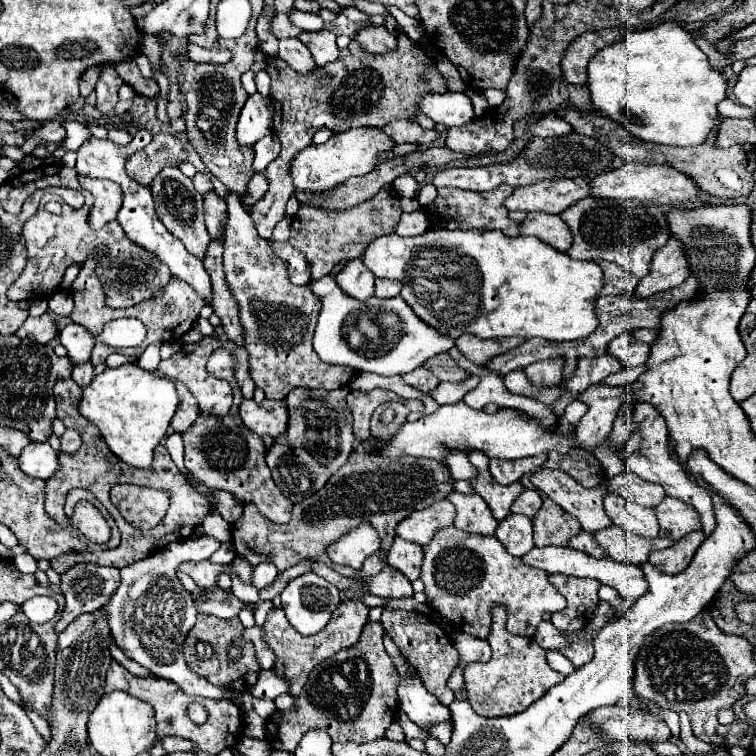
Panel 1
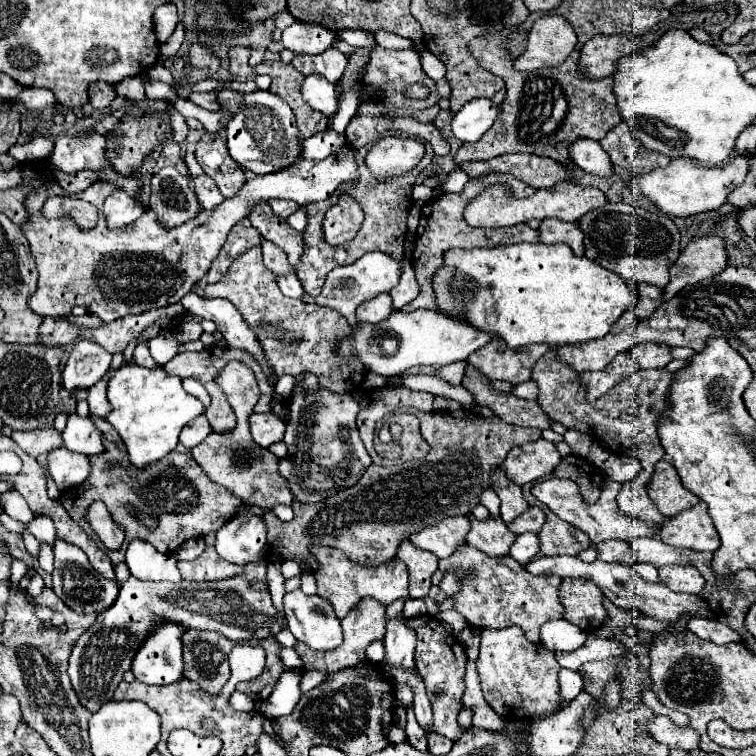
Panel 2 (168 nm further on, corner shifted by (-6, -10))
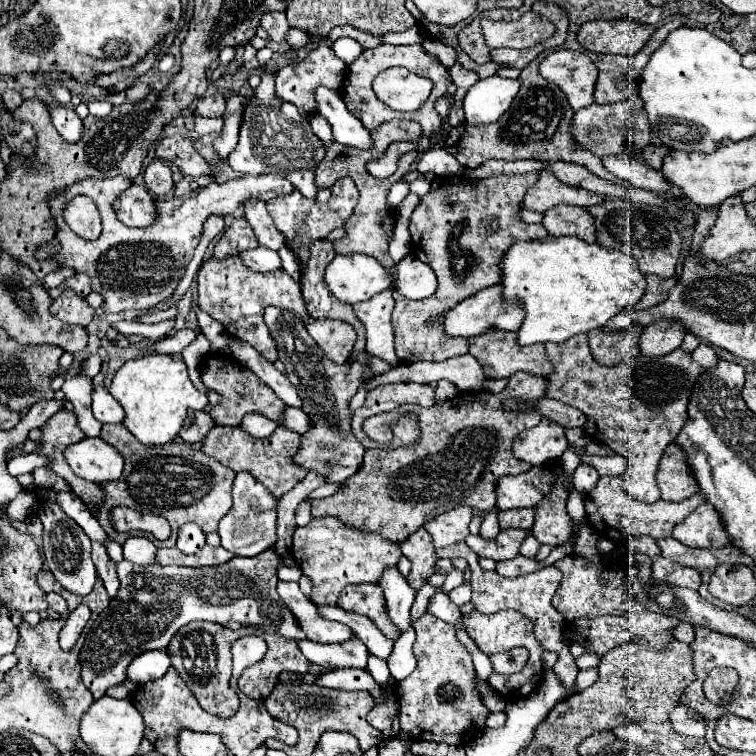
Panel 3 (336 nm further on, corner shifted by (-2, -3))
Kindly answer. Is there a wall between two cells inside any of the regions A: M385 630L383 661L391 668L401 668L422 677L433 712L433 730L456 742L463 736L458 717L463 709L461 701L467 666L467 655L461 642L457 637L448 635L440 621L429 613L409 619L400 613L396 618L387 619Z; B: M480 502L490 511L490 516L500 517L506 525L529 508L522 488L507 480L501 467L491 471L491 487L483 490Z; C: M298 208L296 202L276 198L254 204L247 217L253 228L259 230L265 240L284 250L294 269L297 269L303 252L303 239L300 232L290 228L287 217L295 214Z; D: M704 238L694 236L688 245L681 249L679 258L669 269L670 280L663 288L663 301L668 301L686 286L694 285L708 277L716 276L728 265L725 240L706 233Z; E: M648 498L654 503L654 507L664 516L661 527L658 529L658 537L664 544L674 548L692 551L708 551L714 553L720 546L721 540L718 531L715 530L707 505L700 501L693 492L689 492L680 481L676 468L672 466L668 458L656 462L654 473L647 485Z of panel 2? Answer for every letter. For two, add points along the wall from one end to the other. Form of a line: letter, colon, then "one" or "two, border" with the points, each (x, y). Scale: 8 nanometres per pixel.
A: two, border (405, 619), (404, 623), (415, 634), (416, 643), (413, 657), (417, 672)
B: two, border (490, 487), (500, 502), (498, 508), (499, 516)
C: two, border (269, 202), (269, 207), (286, 219)
D: one
E: two, border (701, 501), (683, 509), (665, 519)

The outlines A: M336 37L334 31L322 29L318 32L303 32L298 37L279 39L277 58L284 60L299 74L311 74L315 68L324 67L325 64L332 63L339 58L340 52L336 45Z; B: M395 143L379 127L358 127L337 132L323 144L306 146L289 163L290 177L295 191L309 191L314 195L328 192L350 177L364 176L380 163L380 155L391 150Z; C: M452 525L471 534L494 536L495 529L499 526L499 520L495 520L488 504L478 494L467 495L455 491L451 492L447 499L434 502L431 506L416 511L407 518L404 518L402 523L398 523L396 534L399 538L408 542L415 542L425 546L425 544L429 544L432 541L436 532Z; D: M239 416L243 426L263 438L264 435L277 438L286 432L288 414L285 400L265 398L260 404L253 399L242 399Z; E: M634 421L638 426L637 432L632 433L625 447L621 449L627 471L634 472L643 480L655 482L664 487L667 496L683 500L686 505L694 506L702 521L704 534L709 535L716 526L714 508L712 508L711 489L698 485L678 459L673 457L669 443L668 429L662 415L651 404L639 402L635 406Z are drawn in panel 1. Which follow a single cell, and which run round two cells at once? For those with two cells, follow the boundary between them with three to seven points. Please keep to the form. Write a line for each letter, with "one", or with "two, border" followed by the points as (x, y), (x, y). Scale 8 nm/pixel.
A: two, border (297, 38), (308, 50), (317, 66)
B: one
C: two, border (446, 499), (455, 507), (453, 524)
D: one
E: one

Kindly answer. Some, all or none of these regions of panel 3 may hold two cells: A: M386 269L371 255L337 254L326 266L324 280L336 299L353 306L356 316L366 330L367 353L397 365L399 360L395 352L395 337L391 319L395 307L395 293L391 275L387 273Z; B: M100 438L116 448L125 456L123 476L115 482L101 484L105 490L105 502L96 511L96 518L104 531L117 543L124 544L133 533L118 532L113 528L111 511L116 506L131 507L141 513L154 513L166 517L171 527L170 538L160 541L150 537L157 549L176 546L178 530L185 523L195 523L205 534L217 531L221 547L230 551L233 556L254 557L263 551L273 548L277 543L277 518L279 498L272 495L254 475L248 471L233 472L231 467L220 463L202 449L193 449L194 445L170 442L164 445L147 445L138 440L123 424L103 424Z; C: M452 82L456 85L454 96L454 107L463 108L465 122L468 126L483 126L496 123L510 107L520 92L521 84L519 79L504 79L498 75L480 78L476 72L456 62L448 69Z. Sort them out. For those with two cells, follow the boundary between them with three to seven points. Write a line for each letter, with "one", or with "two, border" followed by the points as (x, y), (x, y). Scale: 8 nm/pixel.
A: two, border (391, 287), (385, 288), (367, 300), (357, 302), (353, 306)
B: two, border (235, 473), (230, 492), (232, 504), (218, 521), (217, 530)
C: two, border (481, 78), (465, 93), (462, 102), (463, 107)

